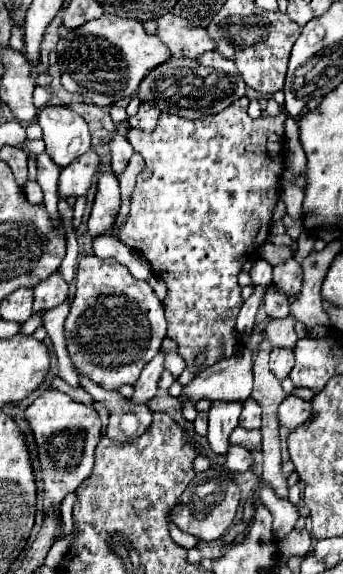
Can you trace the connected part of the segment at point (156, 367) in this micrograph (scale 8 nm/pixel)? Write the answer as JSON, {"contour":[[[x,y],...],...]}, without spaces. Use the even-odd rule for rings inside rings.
{"contour":[[[161,350],[145,368],[143,368],[143,374],[139,376],[139,382],[135,382],[135,392],[131,396],[131,402],[149,402],[155,392],[157,392],[157,382],[159,382],[159,376],[163,372],[163,356],[165,352]]]}

